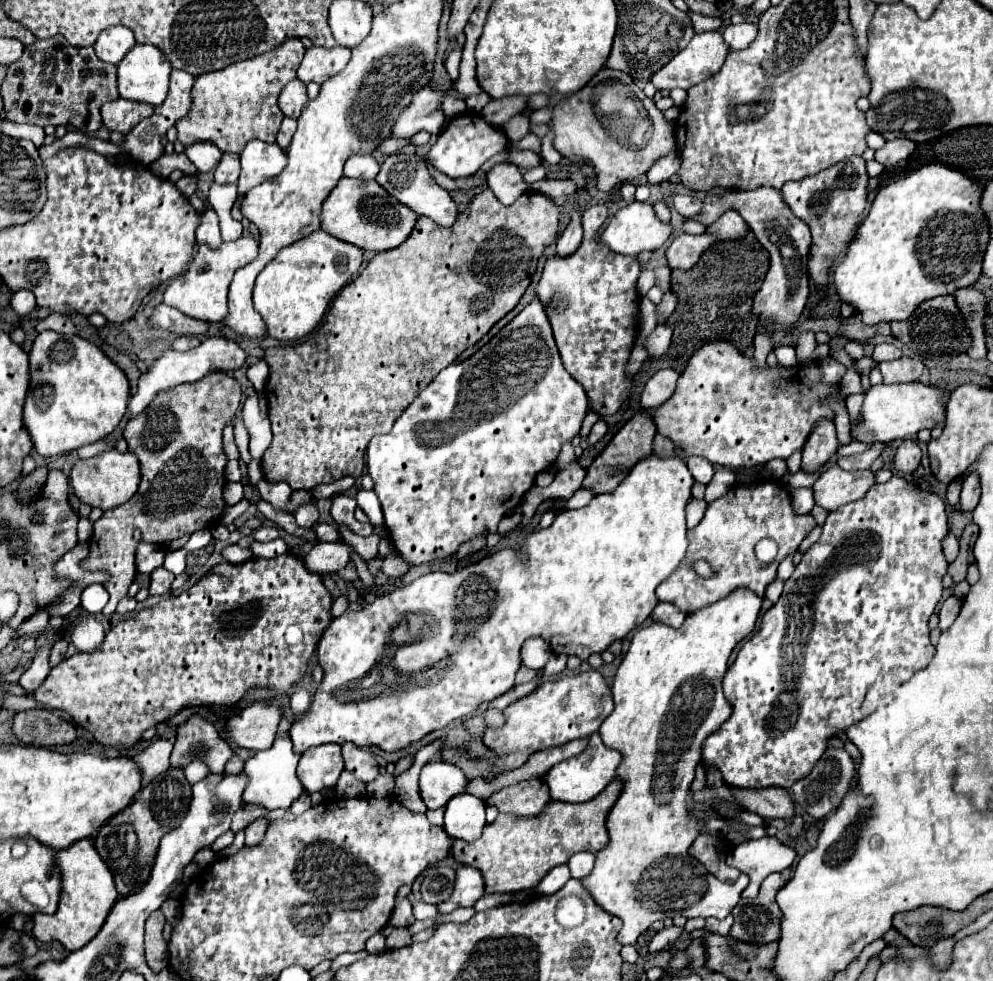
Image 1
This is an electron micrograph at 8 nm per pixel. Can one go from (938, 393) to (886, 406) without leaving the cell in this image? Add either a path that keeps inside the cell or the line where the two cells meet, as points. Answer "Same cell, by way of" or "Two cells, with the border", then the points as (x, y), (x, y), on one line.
Same cell, by way of (917, 394)

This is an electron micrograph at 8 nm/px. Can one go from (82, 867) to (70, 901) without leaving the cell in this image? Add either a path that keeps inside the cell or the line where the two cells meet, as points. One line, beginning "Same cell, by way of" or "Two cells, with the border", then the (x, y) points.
Same cell, by way of (84, 875)

